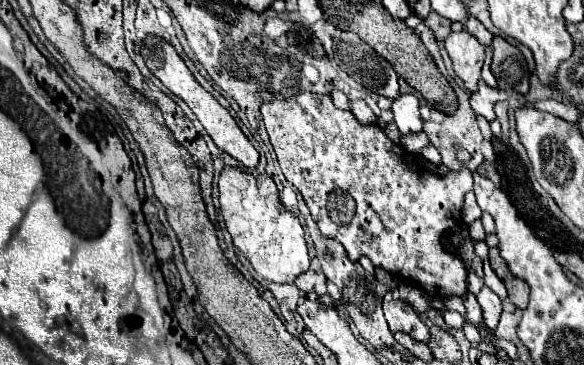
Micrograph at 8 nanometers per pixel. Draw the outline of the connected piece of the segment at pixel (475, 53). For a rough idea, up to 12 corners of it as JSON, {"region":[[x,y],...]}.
{"region":[[452,32],[444,48],[454,72],[476,92],[484,46],[472,34]]}

